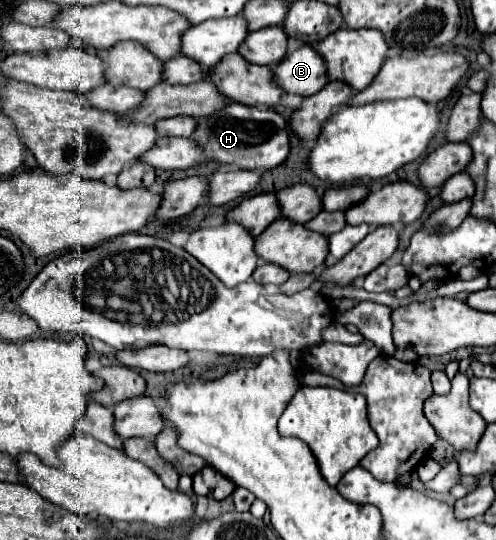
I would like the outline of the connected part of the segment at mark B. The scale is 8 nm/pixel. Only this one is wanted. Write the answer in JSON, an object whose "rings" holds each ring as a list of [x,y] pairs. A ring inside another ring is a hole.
{"rings":[[[300,45],[290,51],[278,65],[272,67],[276,83],[292,95],[310,97],[328,83],[328,69],[322,55],[310,45]]]}

